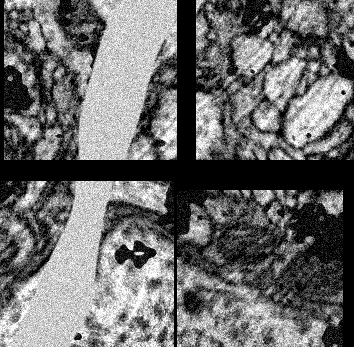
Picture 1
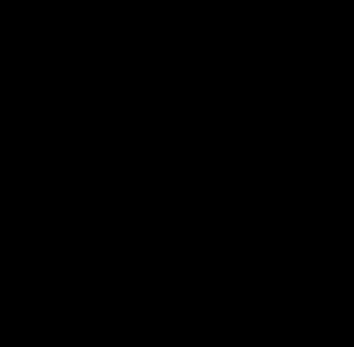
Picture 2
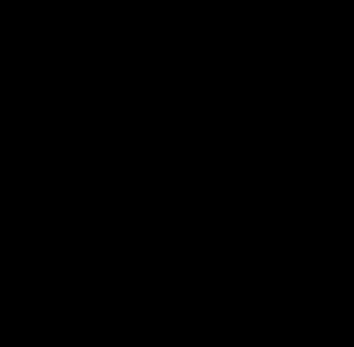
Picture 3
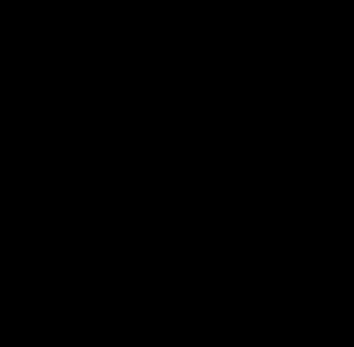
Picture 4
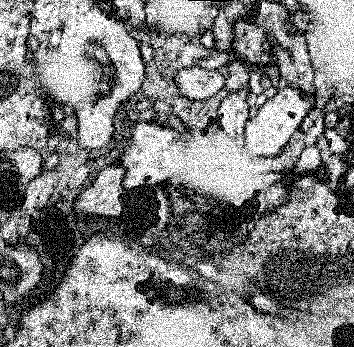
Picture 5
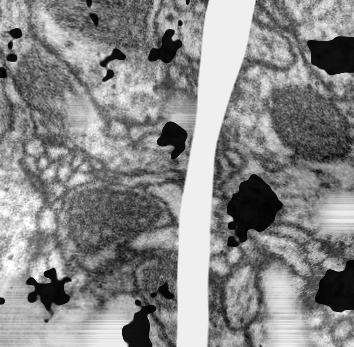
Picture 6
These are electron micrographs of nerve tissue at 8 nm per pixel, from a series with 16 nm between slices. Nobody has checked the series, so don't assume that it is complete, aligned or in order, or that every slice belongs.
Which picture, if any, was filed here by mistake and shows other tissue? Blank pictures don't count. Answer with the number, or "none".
6

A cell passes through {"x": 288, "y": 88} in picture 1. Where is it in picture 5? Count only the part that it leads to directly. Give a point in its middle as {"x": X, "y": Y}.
{"x": 234, "y": 111}

